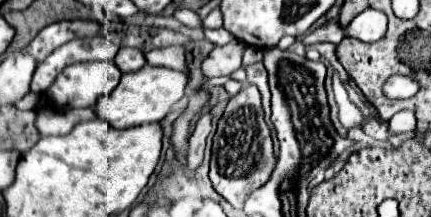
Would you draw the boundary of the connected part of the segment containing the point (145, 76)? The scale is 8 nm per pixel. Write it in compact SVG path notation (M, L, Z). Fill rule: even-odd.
M145 64L137 72L123 74L119 86L111 94L99 98L99 104L95 106L95 110L97 110L99 118L103 118L105 122L109 122L115 128L133 128L139 124L161 122L169 114L171 106L183 98L185 86L187 86L185 72Z

